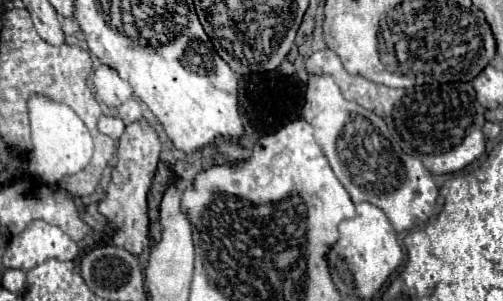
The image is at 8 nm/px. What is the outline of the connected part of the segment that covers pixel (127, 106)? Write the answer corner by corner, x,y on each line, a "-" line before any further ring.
132,98
128,102
124,102
120,108
118,108
118,116
124,124
132,124
132,122
138,122
140,118
144,118
144,106
140,100

